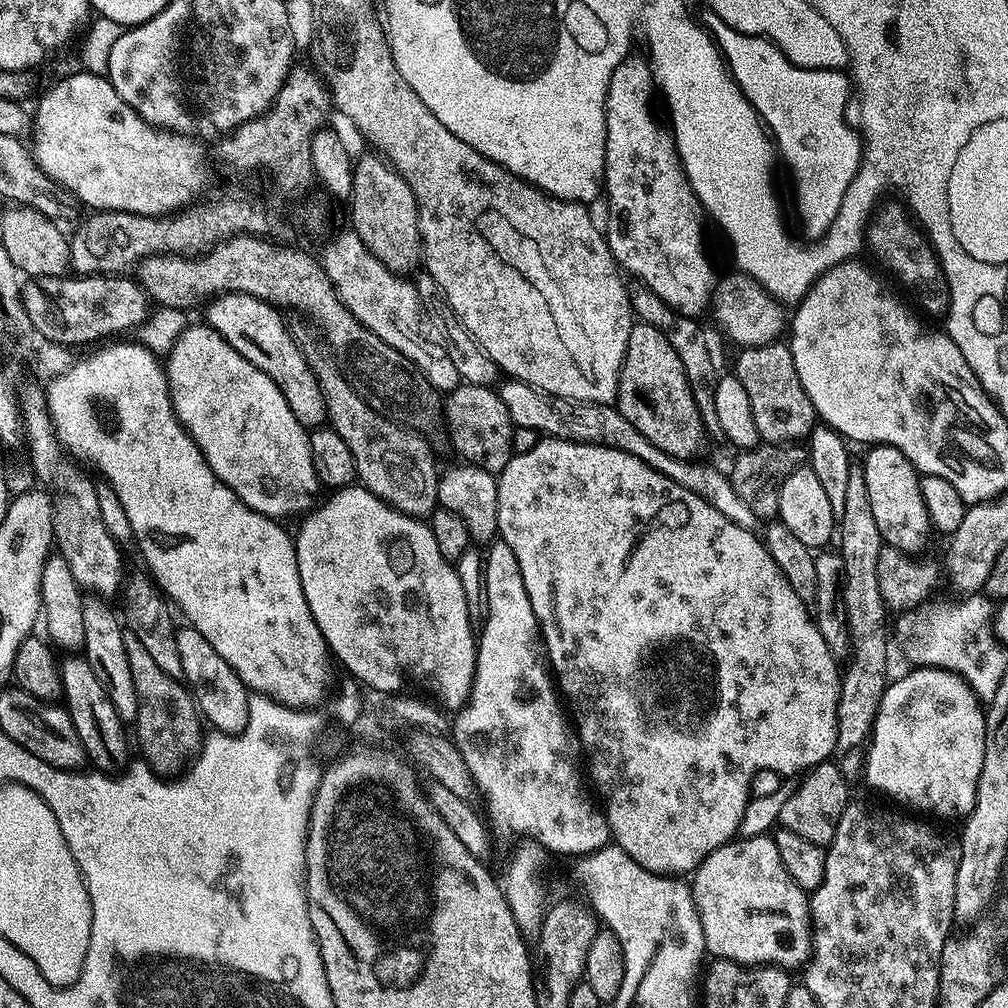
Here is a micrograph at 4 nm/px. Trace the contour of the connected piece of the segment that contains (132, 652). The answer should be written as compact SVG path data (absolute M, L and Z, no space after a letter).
M125 630L122 634L122 642L126 642L126 659L130 662L130 675L134 678L134 691L138 694L138 714L134 721L136 727L136 740L140 743L140 752L143 763L147 764L157 776L161 778L176 778L189 767L190 761L199 753L202 743L202 717L197 709L196 701L192 693L177 677L166 674L154 666L154 658L134 638L134 634Z

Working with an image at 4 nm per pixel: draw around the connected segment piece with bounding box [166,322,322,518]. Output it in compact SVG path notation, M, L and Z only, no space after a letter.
M204 322L188 326L174 341L172 348L166 353L166 359L168 359L168 364L166 360L168 396L172 399L172 409L176 411L176 419L187 430L188 437L196 443L202 458L210 466L210 470L214 470L217 478L230 490L234 490L234 494L238 494L238 498L242 502L246 502L246 506L250 506L250 510L263 516L284 518L280 516L292 516L295 512L307 513L313 507L312 499L322 492L322 485L314 474L314 462L310 458L309 429L303 428L298 422L298 418L294 418L294 410L290 410L290 406L286 406L286 398L282 398L282 390L278 390L278 386L274 386L274 382L270 382L270 378L266 378L266 374L262 374L262 370L258 370L258 366L254 366L254 362L246 362L246 358L242 358L242 354L238 354L238 350L234 350L234 346L230 346L230 342L226 342L226 338L219 336Z

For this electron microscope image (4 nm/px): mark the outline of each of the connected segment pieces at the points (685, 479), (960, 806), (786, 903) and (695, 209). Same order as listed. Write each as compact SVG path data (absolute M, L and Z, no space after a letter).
M509 379L508 384L501 383L498 393L509 410L510 418L516 428L533 428L534 431L543 434L548 438L557 440L574 440L578 444L605 444L607 448L621 448L626 454L634 454L634 458L642 458L654 470L666 474L678 486L686 486L698 498L710 502L718 514L726 514L730 522L734 522L743 528L755 529L758 521L753 511L736 494L731 479L724 476L716 468L711 468L708 464L701 462L691 462L689 460L678 460L670 458L658 446L654 446L626 418L622 418L619 408L612 404L583 404L580 400L567 400L561 396L552 396L548 392L543 392L540 388L530 386L521 380Z
M916 666L913 672L905 674L901 680L893 679L887 690L882 694L882 702L878 706L876 721L872 727L872 738L866 748L866 759L862 765L863 779L868 779L868 784L876 792L885 792L892 800L897 800L905 809L916 814L929 812L932 816L941 816L944 820L963 821L965 816L974 810L974 798L978 790L978 774L982 774L982 754L986 754L986 712L982 707L982 701L976 697L972 687L965 682L957 672L947 672L945 668L926 668Z
M771 835L745 836L743 838L733 839L731 842L723 844L722 846L718 846L718 850L714 850L697 866L690 880L690 887L692 889L692 900L696 904L696 913L700 919L700 925L702 926L704 946L713 957L722 960L733 960L735 964L742 964L745 966L775 966L785 970L793 970L792 968L796 967L799 969L801 966L807 965L808 958L812 955L810 896L809 893L801 890L798 886L798 882L794 882L794 878L790 878L790 874L786 874L786 866L782 866L782 858L778 854L778 846Z
M625 56L610 78L604 99L604 188L606 200L608 196L612 203L612 209L608 212L606 239L617 265L629 277L637 276L643 287L658 294L658 298L662 298L662 302L669 304L674 311L696 318L703 308L705 311L711 305L718 279L718 272L712 269L712 260L704 249L706 213L690 186L688 175L684 173L671 131L665 125L663 128L652 113L652 66L641 56Z

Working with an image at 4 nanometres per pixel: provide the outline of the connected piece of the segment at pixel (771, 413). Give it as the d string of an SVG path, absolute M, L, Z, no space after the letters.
M777 342L745 348L739 354L741 356L736 360L734 375L750 397L750 410L754 410L754 423L758 425L761 441L789 446L807 441L812 429L817 427L818 417L810 402L810 394L802 390L798 370L794 370L791 347L787 343Z

